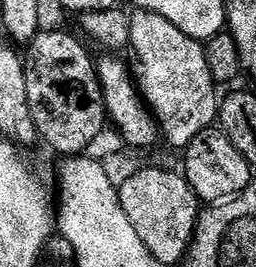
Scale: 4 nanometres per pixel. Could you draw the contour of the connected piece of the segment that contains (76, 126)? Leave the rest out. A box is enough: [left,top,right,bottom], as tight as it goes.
[26,30,109,158]

